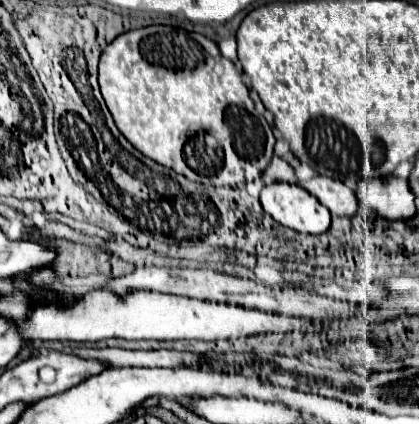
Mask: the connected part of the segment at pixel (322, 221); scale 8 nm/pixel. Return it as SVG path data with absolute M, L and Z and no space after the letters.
M294 183L266 185L260 193L260 205L274 221L298 233L320 235L330 227L330 211Z

